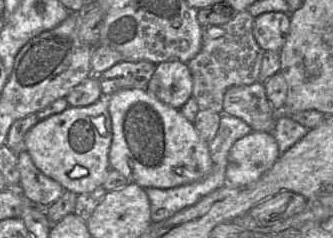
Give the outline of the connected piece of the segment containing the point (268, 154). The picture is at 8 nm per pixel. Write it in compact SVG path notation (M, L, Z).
M253 131L231 147L225 171L226 183L244 187L259 180L280 156L271 132Z

